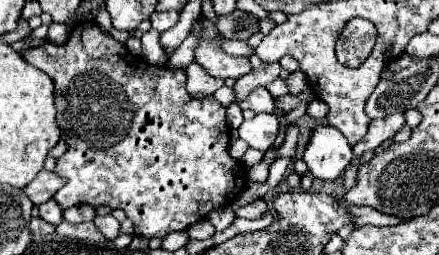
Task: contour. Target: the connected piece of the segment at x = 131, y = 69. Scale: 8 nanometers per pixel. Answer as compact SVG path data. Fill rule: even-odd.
M80 22L72 28L70 32L70 38L56 46L52 42L42 42L40 46L36 48L30 48L30 50L24 50L22 52L22 58L26 62L30 62L32 66L36 66L38 70L42 70L44 74L48 74L54 82L54 102L56 102L56 122L58 122L58 128L60 128L60 136L62 140L68 144L68 150L56 160L56 174L64 180L64 186L52 196L52 200L62 208L72 208L72 206L78 206L78 204L88 204L92 208L100 208L100 206L110 206L110 208L122 208L126 212L126 216L134 222L134 228L136 228L136 234L138 236L144 236L144 238L164 238L166 234L170 232L176 232L176 230L186 230L188 226L192 226L194 222L206 218L208 212L224 206L224 204L230 204L232 200L236 200L244 188L244 172L240 172L240 164L230 158L228 154L228 144L230 144L230 126L224 118L226 114L226 108L214 98L204 98L204 100L194 100L188 92L186 92L186 72L184 70L170 70L166 66L152 66L148 64L146 60L142 60L140 56L134 56L130 54L128 58L128 50L124 44L116 42L110 34L102 32L100 26L96 22Z

